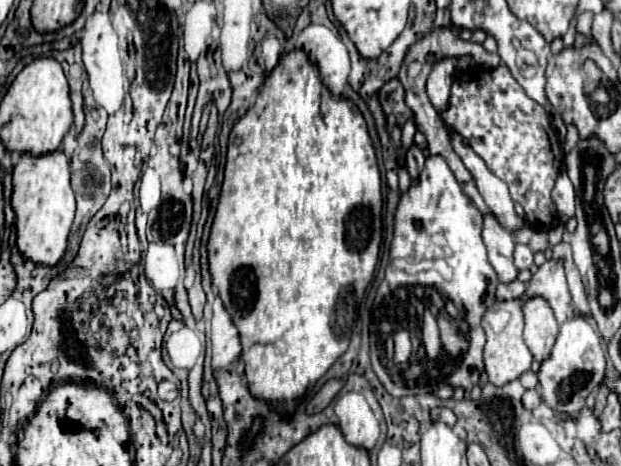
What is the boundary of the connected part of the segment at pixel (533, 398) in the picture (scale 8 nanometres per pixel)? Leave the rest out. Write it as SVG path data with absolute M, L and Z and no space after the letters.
M532 388L532 390L526 390L526 394L522 396L522 402L524 402L524 408L534 410L534 408L538 408L542 404L542 396L540 396L540 392L536 388Z

